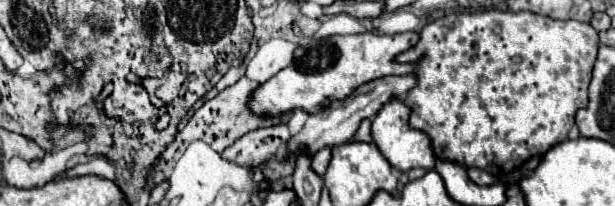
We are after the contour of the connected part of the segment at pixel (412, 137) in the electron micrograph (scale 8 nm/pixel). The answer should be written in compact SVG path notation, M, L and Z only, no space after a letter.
M389 99L389 103L385 103L379 109L379 113L375 115L375 121L371 123L373 143L377 145L381 155L391 163L391 167L395 167L399 171L409 171L413 167L433 169L435 155L431 149L431 139L423 131L409 127L409 115L411 115L411 109L401 99Z

